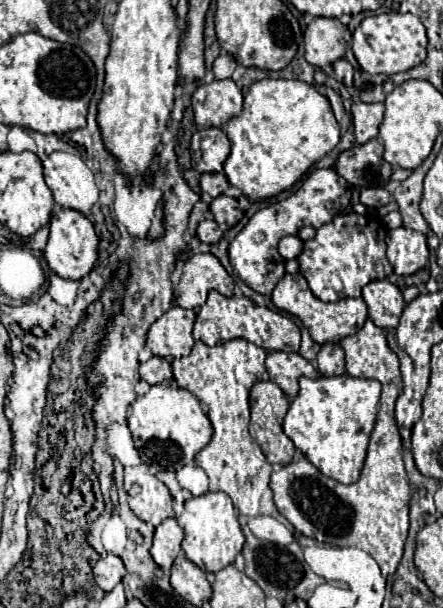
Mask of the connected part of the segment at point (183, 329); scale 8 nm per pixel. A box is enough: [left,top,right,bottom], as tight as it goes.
[147,306,193,358]

